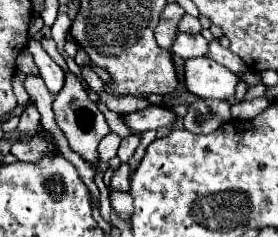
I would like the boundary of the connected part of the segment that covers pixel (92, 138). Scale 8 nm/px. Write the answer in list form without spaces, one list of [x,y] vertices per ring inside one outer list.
[[[66,74],[66,82],[64,88],[56,94],[54,100],[54,114],[56,114],[56,124],[60,126],[60,130],[66,134],[70,148],[84,160],[88,162],[92,168],[98,168],[100,164],[100,156],[98,156],[98,144],[100,140],[110,132],[104,114],[96,108],[96,104],[88,98],[86,90],[82,88],[82,84],[78,82],[78,78],[74,74]]]

